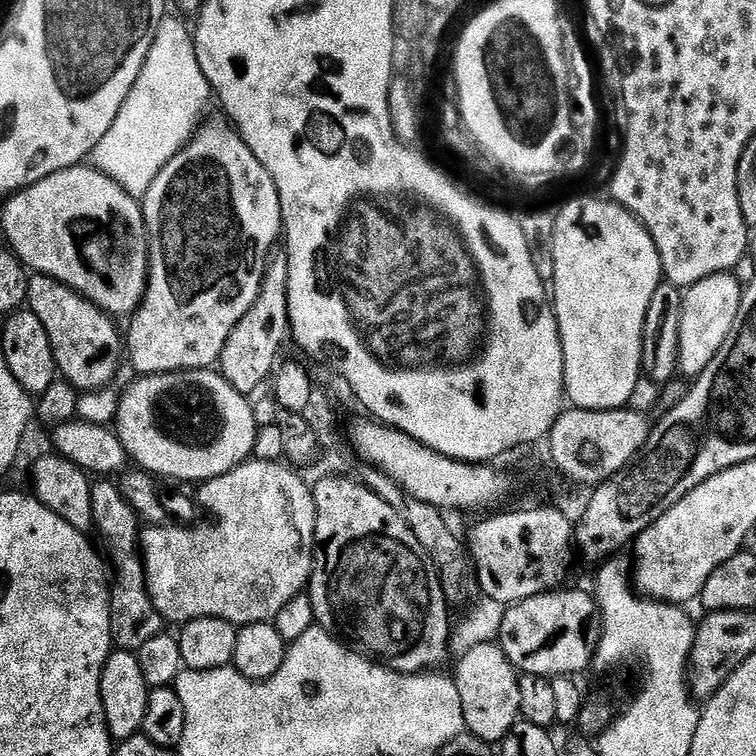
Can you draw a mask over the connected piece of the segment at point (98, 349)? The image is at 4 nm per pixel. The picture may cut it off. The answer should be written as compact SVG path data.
M33 275L28 282L27 307L46 326L57 373L81 393L104 390L122 364L122 336L116 333L113 317L49 276Z

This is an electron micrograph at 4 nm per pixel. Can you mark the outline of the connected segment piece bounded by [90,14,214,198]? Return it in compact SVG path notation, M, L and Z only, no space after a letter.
M165 15L164 21L158 26L154 42L150 46L150 54L146 54L146 62L142 66L142 74L138 74L138 82L130 90L126 102L122 102L122 110L118 110L118 118L114 118L114 126L106 130L106 138L98 142L92 151L90 160L102 174L114 178L118 186L122 186L131 196L142 198L146 190L158 178L162 166L185 148L202 123L204 111L208 108L208 99L213 99L212 87L202 74L202 66L198 66L194 32L179 20L179 15Z

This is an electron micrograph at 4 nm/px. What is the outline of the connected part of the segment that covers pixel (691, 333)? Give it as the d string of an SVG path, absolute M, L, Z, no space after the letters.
M719 272L710 278L702 278L702 282L683 293L677 358L677 369L681 377L700 376L702 370L714 362L714 354L722 350L722 342L726 342L734 326L734 318L738 318L738 306L742 302L743 293L744 288L732 272Z

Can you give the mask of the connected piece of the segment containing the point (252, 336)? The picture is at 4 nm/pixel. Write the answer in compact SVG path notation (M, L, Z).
M273 250L264 267L264 281L260 287L260 297L254 302L254 306L250 306L242 322L234 326L220 355L218 371L226 378L226 382L230 382L230 386L234 386L234 390L253 394L252 392L258 391L263 384L265 387L272 373L276 371L278 361L281 359L280 347L283 346L284 339L287 341L290 336L288 327L289 282L287 251Z

